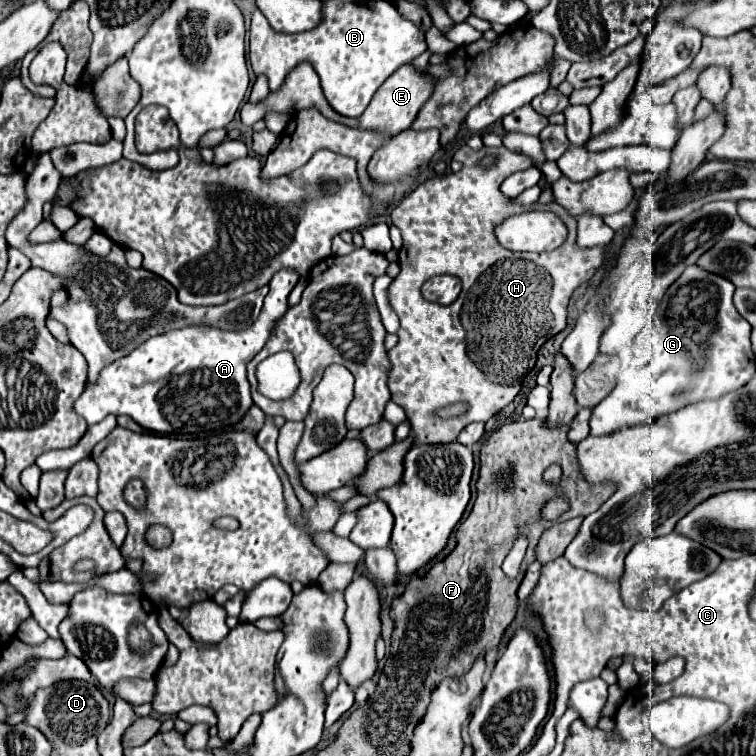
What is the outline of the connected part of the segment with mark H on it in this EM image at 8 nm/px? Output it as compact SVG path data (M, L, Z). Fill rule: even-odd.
M460 146L454 154L458 162L462 162L460 172L442 174L428 178L420 186L416 186L394 210L392 222L402 230L404 246L398 254L400 274L392 280L388 288L388 300L394 312L400 318L398 344L388 350L388 360L392 364L388 372L388 388L392 400L404 408L406 418L412 426L414 442L418 444L442 444L454 442L462 428L472 422L486 422L504 406L508 406L516 394L520 392L524 376L534 368L536 354L540 346L566 328L568 320L568 302L574 290L588 282L594 272L604 262L604 246L598 248L578 248L576 246L576 218L570 216L560 204L516 204L512 198L500 192L500 184L512 174L534 166L534 162L518 152L500 148L472 150L470 146ZM486 154L496 154L500 158L492 168L480 168L478 162ZM542 208L560 214L560 218L568 226L568 240L560 246L560 250L546 254L526 254L526 252L510 252L502 248L494 238L494 224L500 224L504 218L520 214L524 210ZM438 274L452 274L462 280L462 292L452 304L436 304L428 302L422 296L422 284ZM450 404L466 404L468 410L454 418L440 418L438 410Z

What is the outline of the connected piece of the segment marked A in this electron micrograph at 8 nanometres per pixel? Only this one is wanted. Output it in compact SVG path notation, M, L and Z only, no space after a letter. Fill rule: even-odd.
M282 268L282 272L274 274L274 278L269 283L269 293L264 299L260 318L250 328L222 330L210 324L194 324L194 326L170 330L166 334L158 334L146 340L128 356L118 358L114 364L108 364L98 374L98 380L94 384L86 384L82 396L74 404L74 410L80 416L84 416L88 424L96 424L104 420L108 414L114 414L114 416L126 414L132 420L136 420L142 428L158 434L204 436L210 432L226 432L226 428L232 428L252 406L250 382L246 378L246 364L262 350L262 346L270 338L270 330L274 328L274 322L286 312L288 294L296 286L298 278L300 274L290 272L290 268Z

